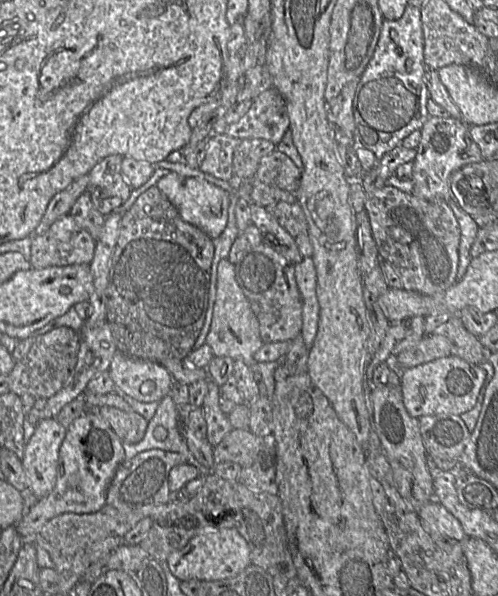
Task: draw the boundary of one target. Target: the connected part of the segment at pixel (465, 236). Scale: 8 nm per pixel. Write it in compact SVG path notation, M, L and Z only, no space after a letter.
M452 198L448 200L448 204L453 210L460 227L460 243L458 249L459 266L456 277L456 281L459 281L465 275L472 260L470 251L477 236L479 227L472 217L465 212Z

